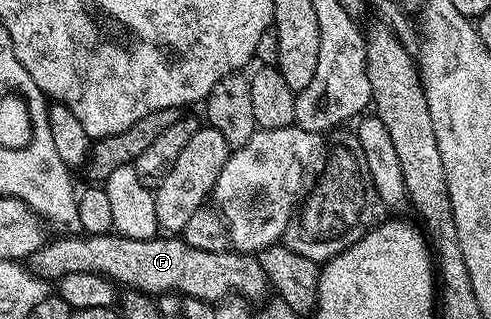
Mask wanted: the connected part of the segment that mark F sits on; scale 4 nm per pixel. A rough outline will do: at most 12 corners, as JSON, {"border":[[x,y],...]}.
{"border":[[61,235],[27,259],[56,283],[101,273],[210,303],[270,292],[256,256],[177,235]]}

